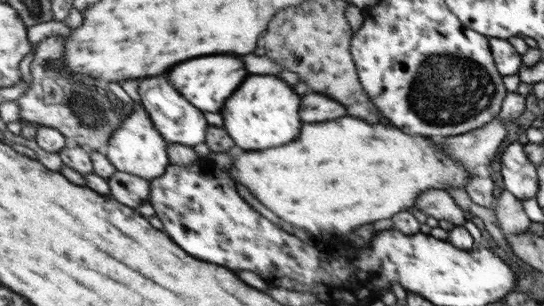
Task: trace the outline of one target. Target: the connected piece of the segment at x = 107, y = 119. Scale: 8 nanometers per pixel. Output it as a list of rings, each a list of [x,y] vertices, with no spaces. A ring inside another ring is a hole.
[[[46,38],[36,45],[30,65],[34,79],[28,92],[17,100],[21,121],[58,128],[78,146],[106,154],[114,131],[126,121],[128,115],[124,107],[114,101],[111,93],[105,95],[98,91],[98,87],[83,83],[76,74],[66,72],[62,64],[65,55],[66,46],[62,38]]]

